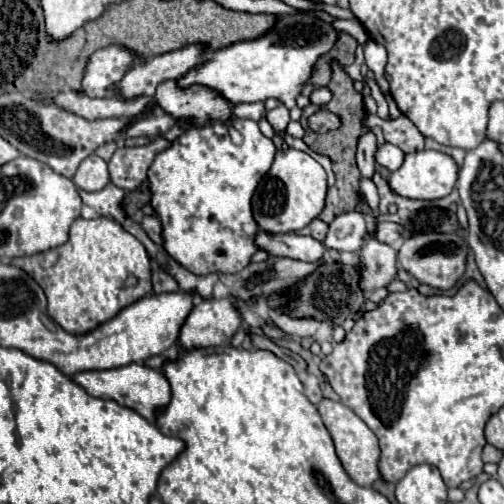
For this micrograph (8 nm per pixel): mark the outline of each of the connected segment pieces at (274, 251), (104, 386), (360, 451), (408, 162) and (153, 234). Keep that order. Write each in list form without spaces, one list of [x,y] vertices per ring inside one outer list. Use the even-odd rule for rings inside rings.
[[[257,230],[253,242],[259,250],[265,250],[271,256],[287,256],[303,262],[315,262],[323,256],[321,242],[311,236],[271,234],[265,230]]]
[[[135,362],[121,366],[121,368],[111,368],[111,370],[77,372],[71,380],[77,382],[89,396],[115,400],[121,406],[137,410],[149,422],[155,422],[155,412],[161,410],[161,406],[169,404],[169,382],[165,382],[165,376],[157,370],[151,370],[151,368],[147,368],[143,364],[135,364]]]
[[[323,398],[317,404],[317,410],[333,438],[335,444],[335,452],[345,468],[345,472],[349,474],[349,478],[353,482],[357,482],[359,486],[371,486],[375,480],[379,480],[379,468],[377,468],[377,460],[379,460],[379,444],[377,444],[377,436],[367,428],[367,424],[347,406],[343,406],[341,402],[333,402]]]
[[[421,150],[421,152],[413,152],[413,154],[405,156],[403,166],[399,170],[391,172],[389,186],[399,196],[405,196],[405,198],[417,198],[417,200],[445,198],[455,188],[457,172],[459,172],[459,166],[449,154],[443,154],[437,150]]]
[[[145,216],[141,226],[145,228],[145,232],[149,234],[149,238],[155,242],[155,244],[163,244],[163,236],[161,236],[161,220],[155,218],[155,216]]]

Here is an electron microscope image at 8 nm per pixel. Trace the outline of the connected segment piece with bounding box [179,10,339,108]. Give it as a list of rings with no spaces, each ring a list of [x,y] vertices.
[[[303,10],[295,14],[281,14],[271,30],[255,40],[235,42],[227,48],[217,50],[203,66],[191,70],[179,78],[181,86],[205,84],[219,90],[229,102],[265,102],[267,98],[281,100],[287,108],[295,106],[297,96],[315,70],[319,56],[327,54],[339,38],[339,32],[325,20],[311,16]]]

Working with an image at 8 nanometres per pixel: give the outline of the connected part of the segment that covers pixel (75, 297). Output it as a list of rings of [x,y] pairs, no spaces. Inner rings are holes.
[[[105,216],[93,220],[77,218],[71,224],[69,240],[63,246],[33,254],[29,258],[13,258],[11,264],[25,270],[43,288],[49,300],[49,316],[69,334],[87,334],[95,330],[103,322],[117,316],[119,310],[151,292],[151,268],[145,246],[133,234],[129,234],[119,222]]]

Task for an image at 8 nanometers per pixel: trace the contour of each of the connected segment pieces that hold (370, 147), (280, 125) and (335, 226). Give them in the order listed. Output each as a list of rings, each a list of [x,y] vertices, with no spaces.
[[[367,132],[359,138],[357,146],[357,166],[361,170],[363,178],[373,178],[377,164],[375,164],[375,152],[377,152],[377,142],[373,132]]]
[[[279,104],[277,108],[273,108],[273,110],[267,112],[267,120],[271,122],[271,126],[273,126],[275,132],[285,132],[285,128],[289,124],[289,110],[283,104]]]
[[[347,212],[337,216],[329,224],[329,232],[325,238],[325,244],[339,252],[357,252],[365,244],[367,236],[367,224],[363,214],[359,212]]]

